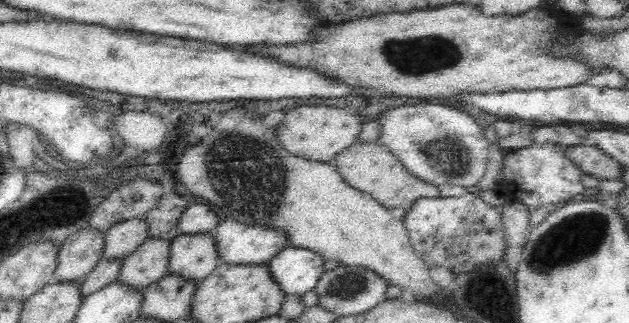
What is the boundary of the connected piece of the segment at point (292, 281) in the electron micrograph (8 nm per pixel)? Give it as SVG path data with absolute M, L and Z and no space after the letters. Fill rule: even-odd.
M284 247L266 263L269 275L284 297L301 296L312 291L324 271L320 258L311 250Z

